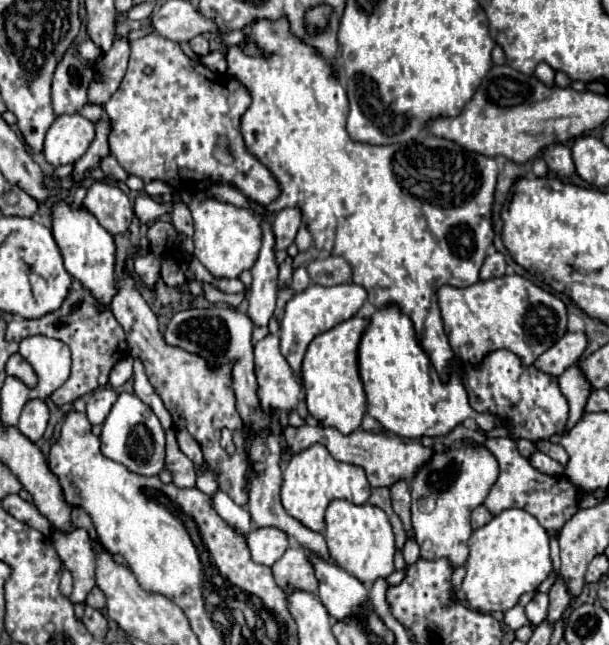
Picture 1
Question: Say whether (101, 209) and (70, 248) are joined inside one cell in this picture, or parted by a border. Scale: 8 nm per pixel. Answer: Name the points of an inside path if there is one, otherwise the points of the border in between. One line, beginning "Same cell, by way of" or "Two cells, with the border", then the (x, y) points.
Two cells, with the border (82, 206), (95, 216), (97, 222), (107, 232), (114, 235)

